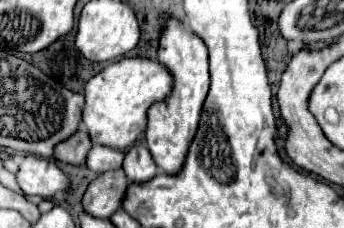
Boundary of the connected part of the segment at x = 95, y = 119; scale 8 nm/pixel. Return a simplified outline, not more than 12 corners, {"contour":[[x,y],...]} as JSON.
{"contour":[[122,59],[86,81],[94,145],[128,149],[172,91],[158,61]]}

